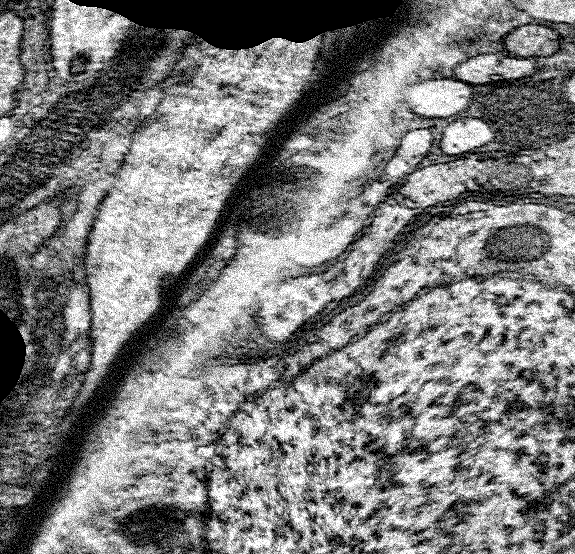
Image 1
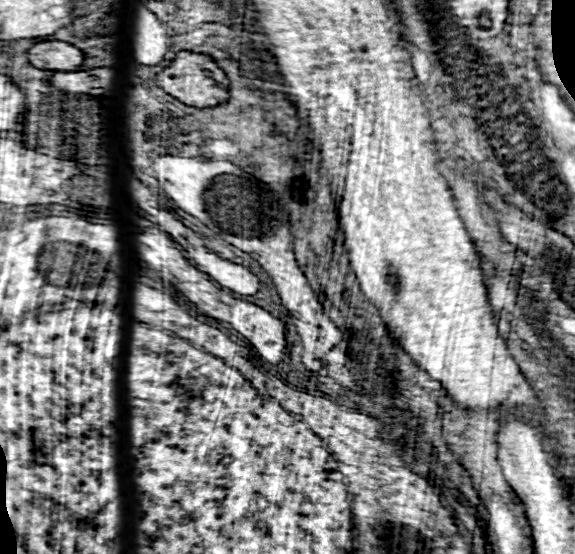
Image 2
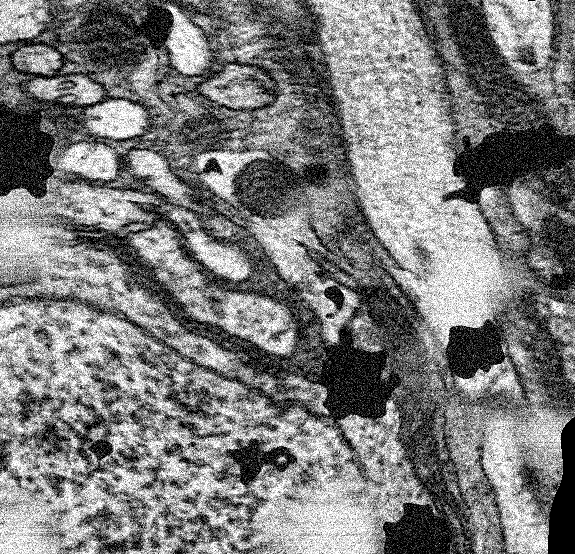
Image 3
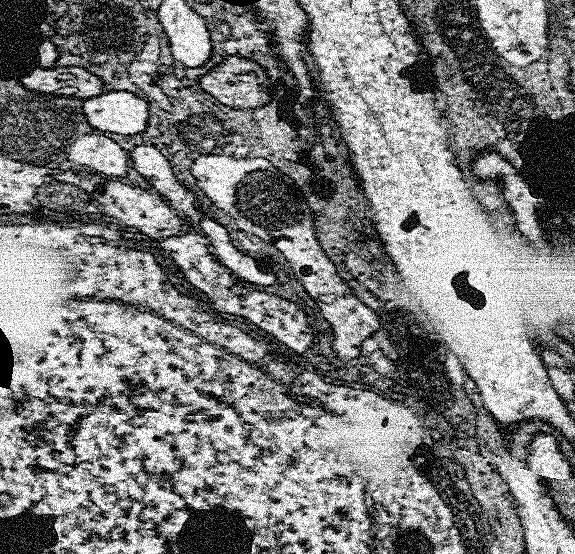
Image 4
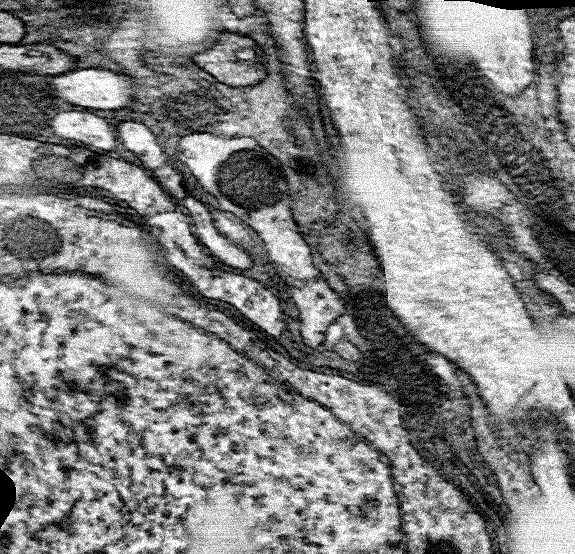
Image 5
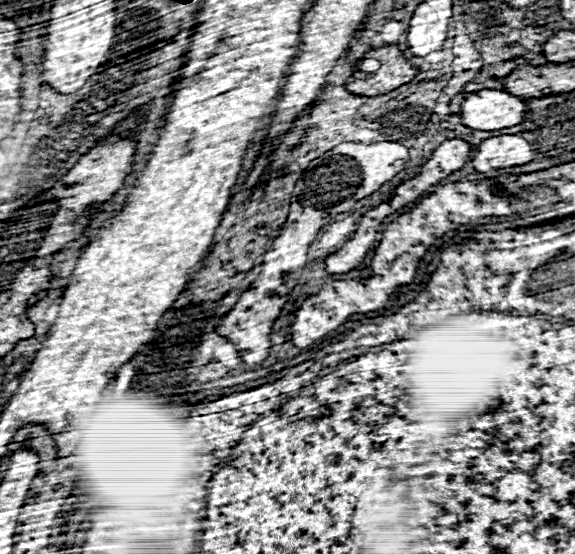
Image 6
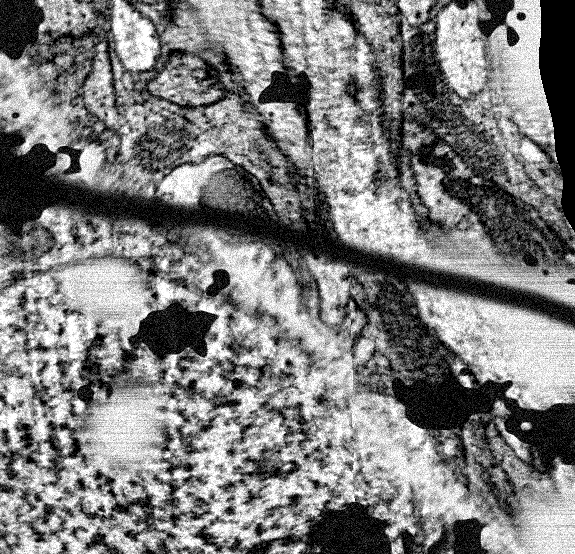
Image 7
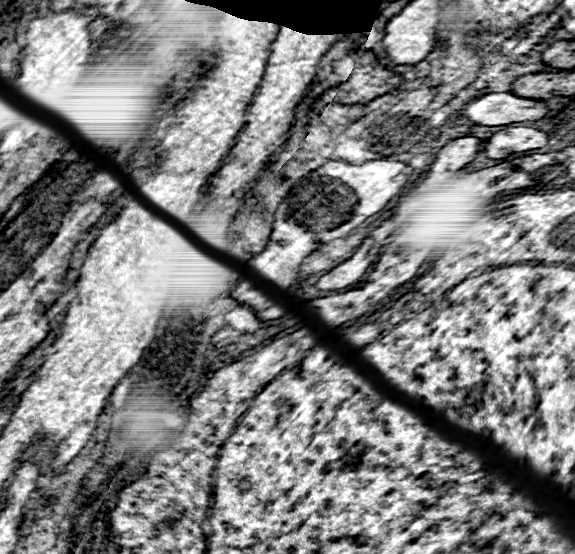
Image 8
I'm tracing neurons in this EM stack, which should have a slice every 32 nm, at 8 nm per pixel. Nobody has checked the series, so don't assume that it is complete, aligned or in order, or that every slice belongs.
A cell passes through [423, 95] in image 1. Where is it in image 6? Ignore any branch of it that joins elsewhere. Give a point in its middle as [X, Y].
[488, 110]

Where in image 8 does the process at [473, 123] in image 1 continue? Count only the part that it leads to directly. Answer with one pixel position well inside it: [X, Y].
[515, 140]

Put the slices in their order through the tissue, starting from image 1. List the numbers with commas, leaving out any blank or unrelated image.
1, 2, 3, 4, 5, 6, 7, 8

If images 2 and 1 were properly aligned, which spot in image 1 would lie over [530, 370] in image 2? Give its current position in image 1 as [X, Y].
[58, 409]

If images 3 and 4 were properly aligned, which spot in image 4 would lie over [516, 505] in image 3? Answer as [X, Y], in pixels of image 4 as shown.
[538, 510]

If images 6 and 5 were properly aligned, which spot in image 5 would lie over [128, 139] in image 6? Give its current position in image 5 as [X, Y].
[454, 155]

